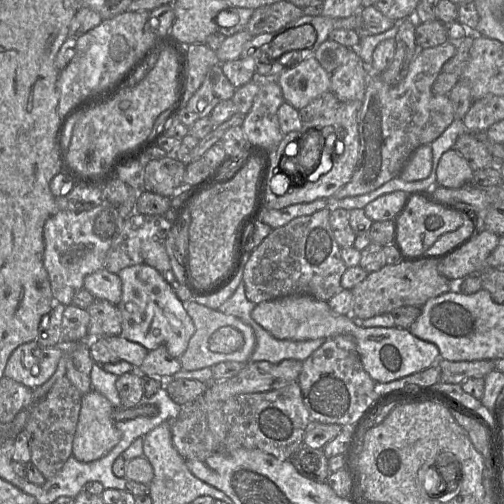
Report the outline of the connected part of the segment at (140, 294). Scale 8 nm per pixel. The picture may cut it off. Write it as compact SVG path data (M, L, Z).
M136 264L122 269L122 298L117 304L122 314L121 336L141 344L149 351L165 346L174 358L186 351L195 325L165 276L152 266Z

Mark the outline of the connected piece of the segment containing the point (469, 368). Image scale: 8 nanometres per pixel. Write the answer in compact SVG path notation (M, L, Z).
M442 359L438 361L441 369L441 380L443 383L461 384L468 378L485 378L495 369L494 361L449 361Z

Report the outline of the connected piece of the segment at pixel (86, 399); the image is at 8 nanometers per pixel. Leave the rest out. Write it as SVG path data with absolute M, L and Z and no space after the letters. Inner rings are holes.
M92 389L82 395L78 425L73 440L72 456L91 462L107 455L120 441L112 414L116 408L100 392Z

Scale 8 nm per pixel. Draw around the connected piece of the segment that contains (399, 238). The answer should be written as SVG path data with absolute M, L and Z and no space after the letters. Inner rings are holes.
M413 197L396 223L396 241L404 254L412 258L428 255L426 251L445 233L457 230L463 218L455 212L445 210L422 197Z

